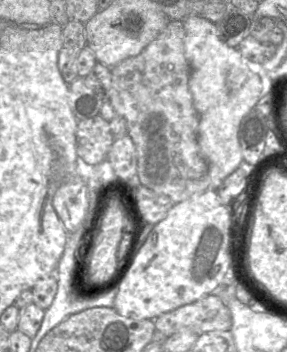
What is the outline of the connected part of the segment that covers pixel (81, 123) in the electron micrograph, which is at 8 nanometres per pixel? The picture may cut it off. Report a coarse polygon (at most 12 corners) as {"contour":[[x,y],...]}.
{"contour":[[100,115],[77,120],[77,154],[96,165],[114,141]]}

